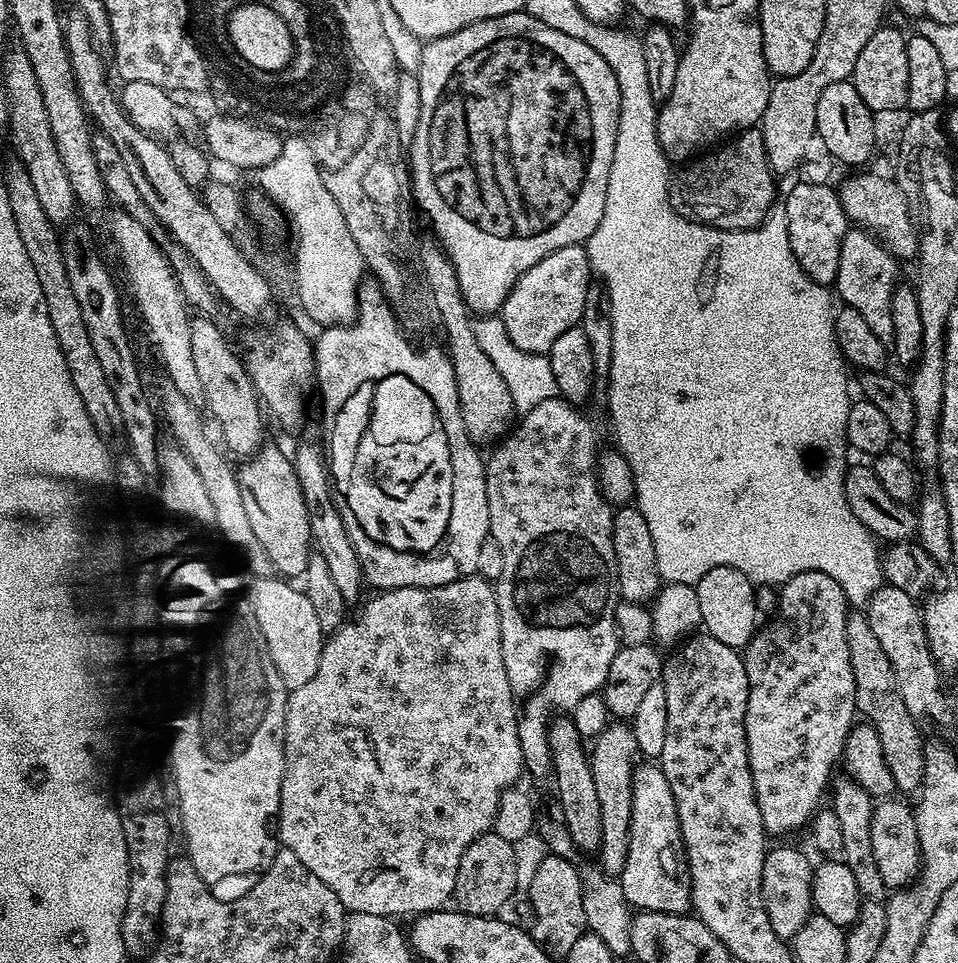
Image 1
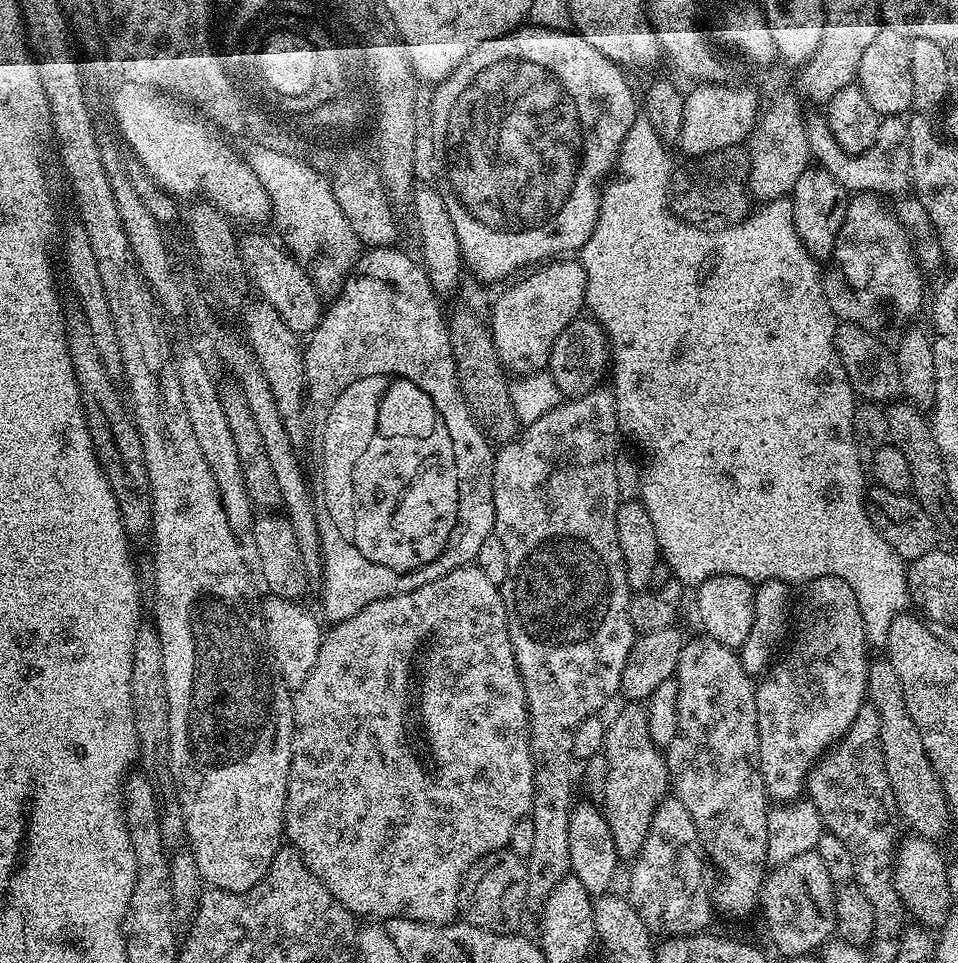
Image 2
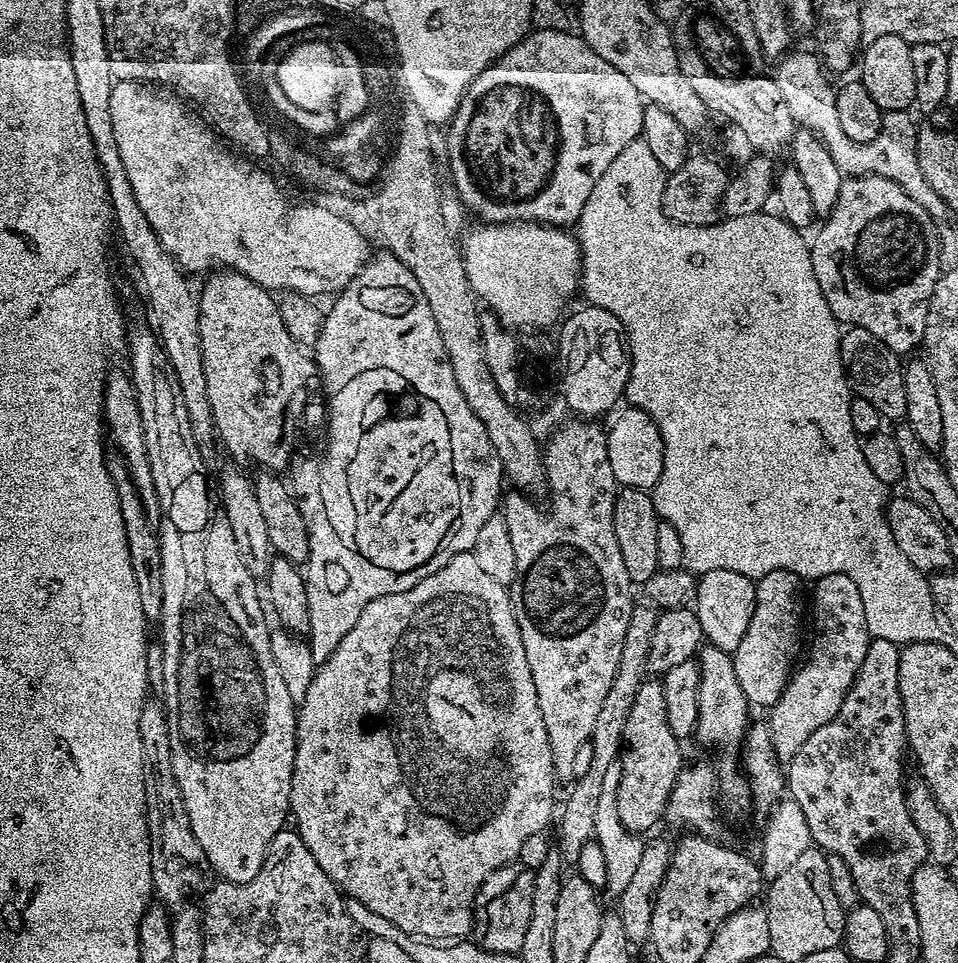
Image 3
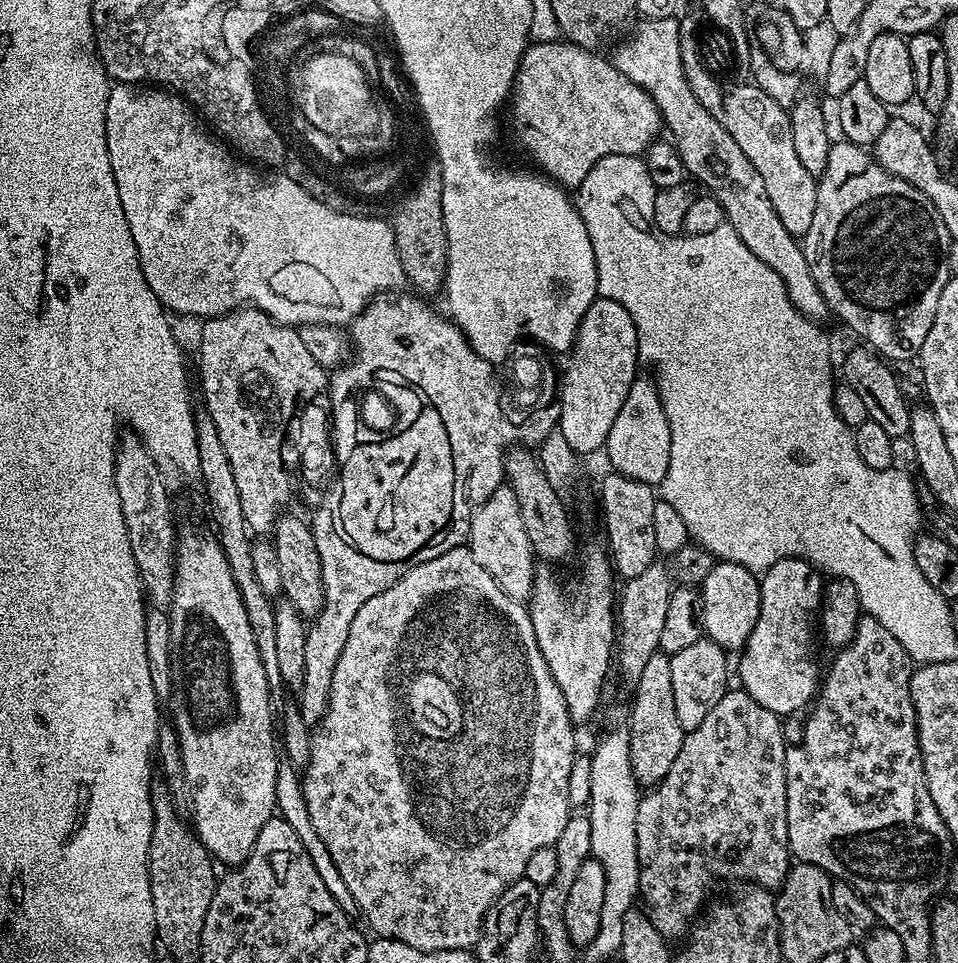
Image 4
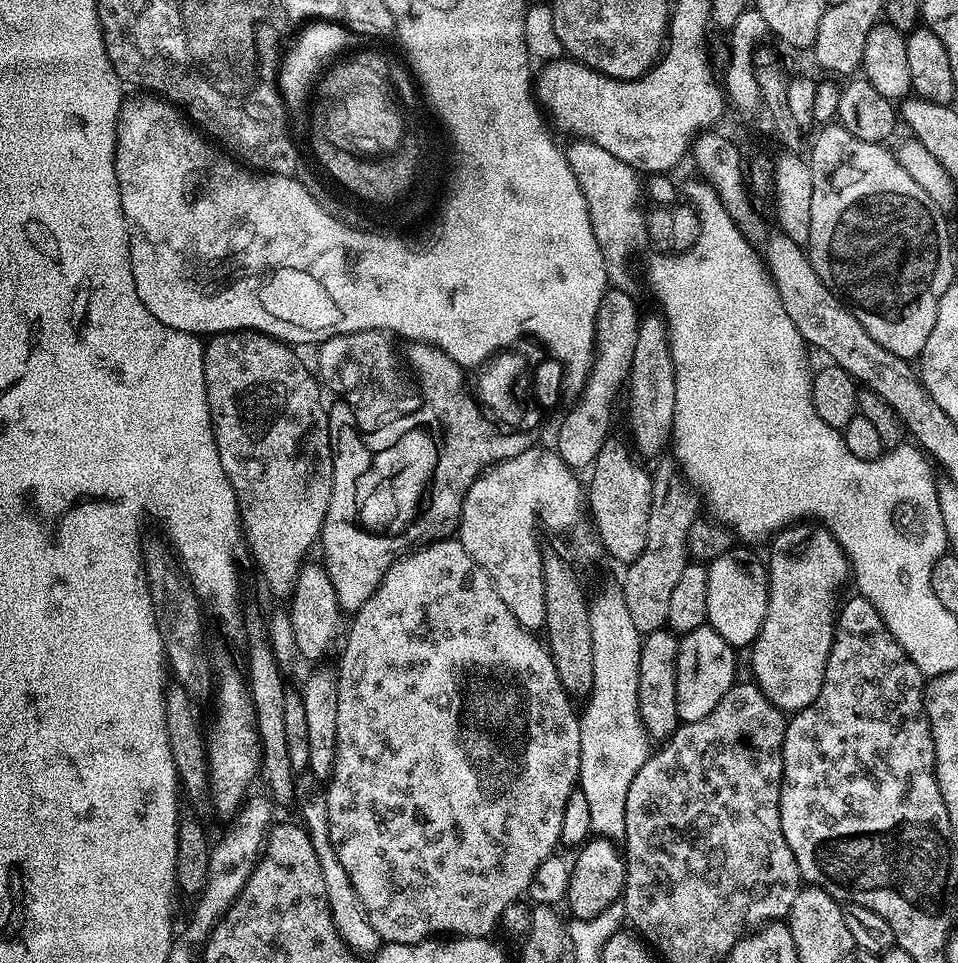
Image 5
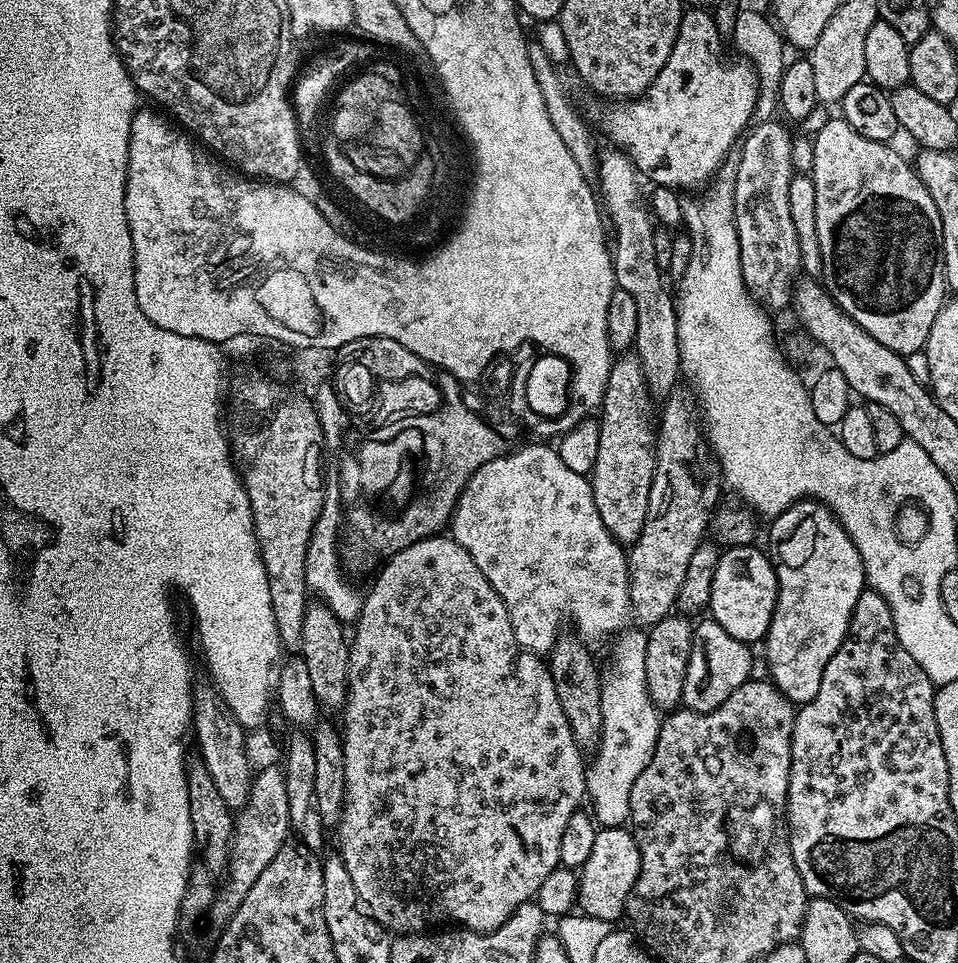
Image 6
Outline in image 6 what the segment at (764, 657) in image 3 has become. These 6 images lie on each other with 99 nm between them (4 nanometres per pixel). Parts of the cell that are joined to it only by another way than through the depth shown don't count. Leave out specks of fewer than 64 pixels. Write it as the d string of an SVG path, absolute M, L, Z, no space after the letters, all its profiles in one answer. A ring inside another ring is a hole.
M800 500L775 516L769 524L772 525L768 528L766 551L772 568L776 571L778 594L776 609L768 627L766 643L763 645L764 656L768 659L767 675L779 692L786 694L786 698L791 700L793 705L799 706L810 702L814 694L818 694L826 662L834 658L838 646L842 646L842 642L848 637L854 602L858 602L866 587L864 567L854 542L840 525L838 517L818 500Z

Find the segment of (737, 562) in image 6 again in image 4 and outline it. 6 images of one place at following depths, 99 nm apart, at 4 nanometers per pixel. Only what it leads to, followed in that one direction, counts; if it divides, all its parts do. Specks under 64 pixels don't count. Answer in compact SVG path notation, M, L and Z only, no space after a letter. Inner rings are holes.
M721 560L706 574L698 591L702 598L705 637L725 650L743 649L750 638L750 630L754 630L754 622L758 622L760 582L757 573L741 564Z

